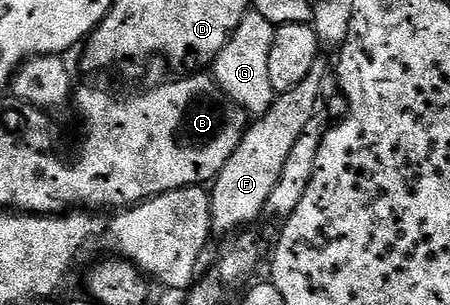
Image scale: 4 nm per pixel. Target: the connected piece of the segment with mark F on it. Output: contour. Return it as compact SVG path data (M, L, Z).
M319 57L309 68L309 76L297 84L297 88L289 88L289 92L278 95L274 104L262 116L256 117L248 125L243 134L241 144L233 156L229 156L229 164L221 168L221 172L210 183L211 195L211 228L216 235L234 235L242 231L250 222L255 222L267 208L267 201L277 188L277 180L281 180L281 168L285 168L285 159L293 144L301 136L305 124L317 116L315 110L319 106L319 97L323 94L323 81L327 78L326 57Z

